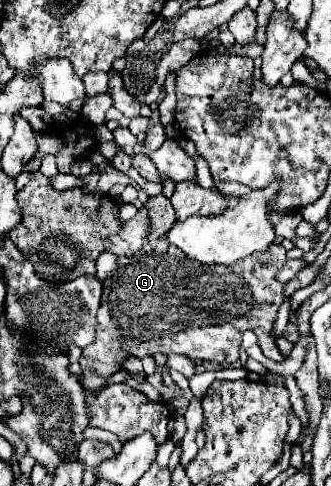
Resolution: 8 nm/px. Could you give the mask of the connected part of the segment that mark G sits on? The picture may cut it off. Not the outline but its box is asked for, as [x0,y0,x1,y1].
[79,196,287,394]

